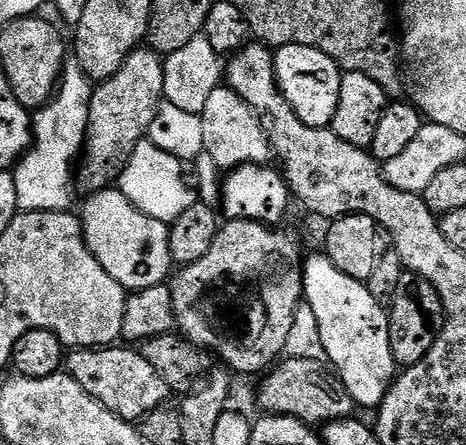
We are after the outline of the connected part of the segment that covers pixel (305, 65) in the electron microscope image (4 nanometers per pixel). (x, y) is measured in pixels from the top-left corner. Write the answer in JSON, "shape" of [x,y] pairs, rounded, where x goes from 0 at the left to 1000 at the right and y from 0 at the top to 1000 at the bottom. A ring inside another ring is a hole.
{"shape":[[[605,103],[590,110],[592,180],[601,189],[601,209],[614,229],[648,265],[661,288],[706,285],[717,265],[717,247],[725,247],[730,211],[730,173],[734,157],[691,112],[674,112],[665,103]]]}

